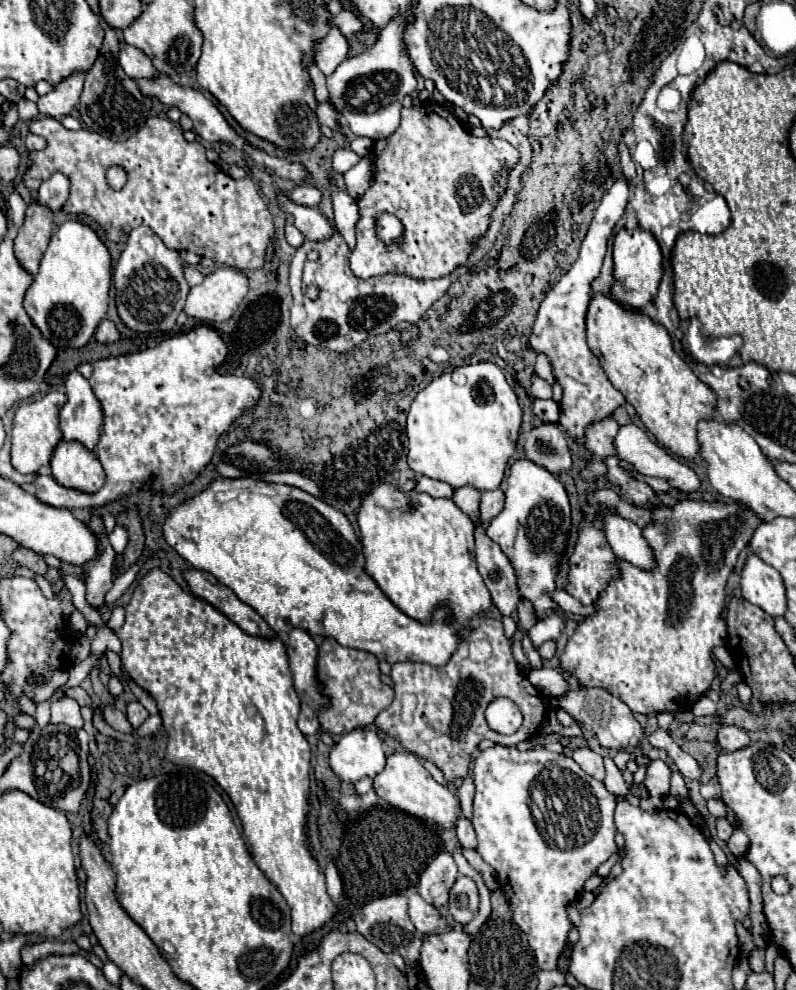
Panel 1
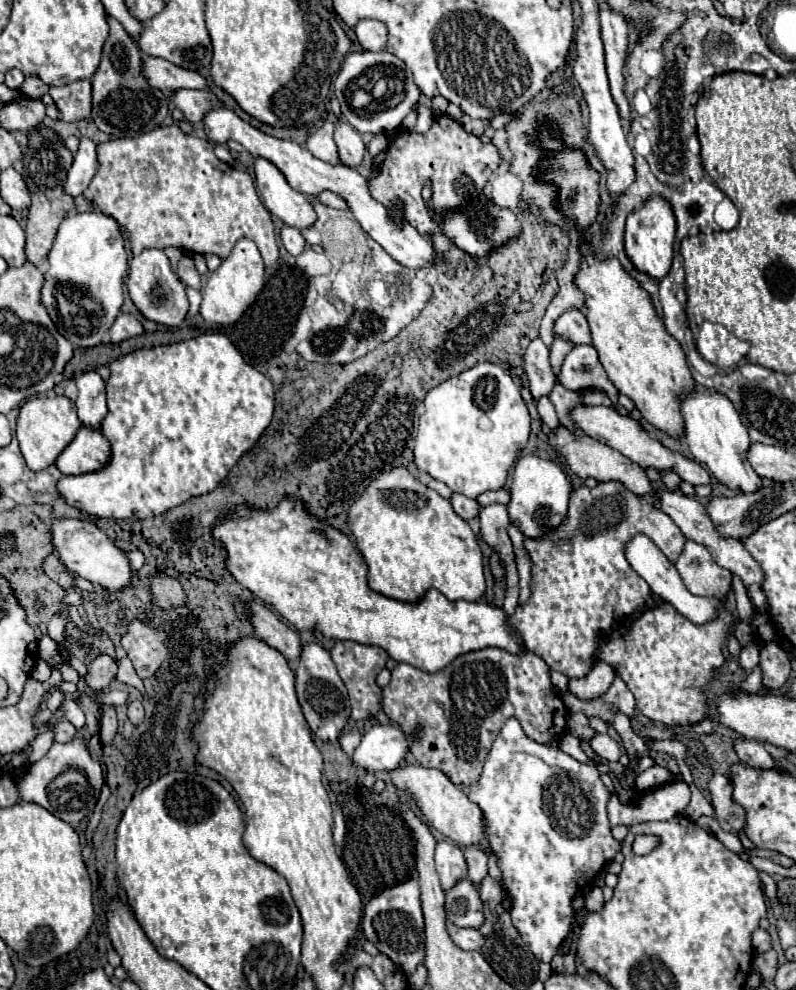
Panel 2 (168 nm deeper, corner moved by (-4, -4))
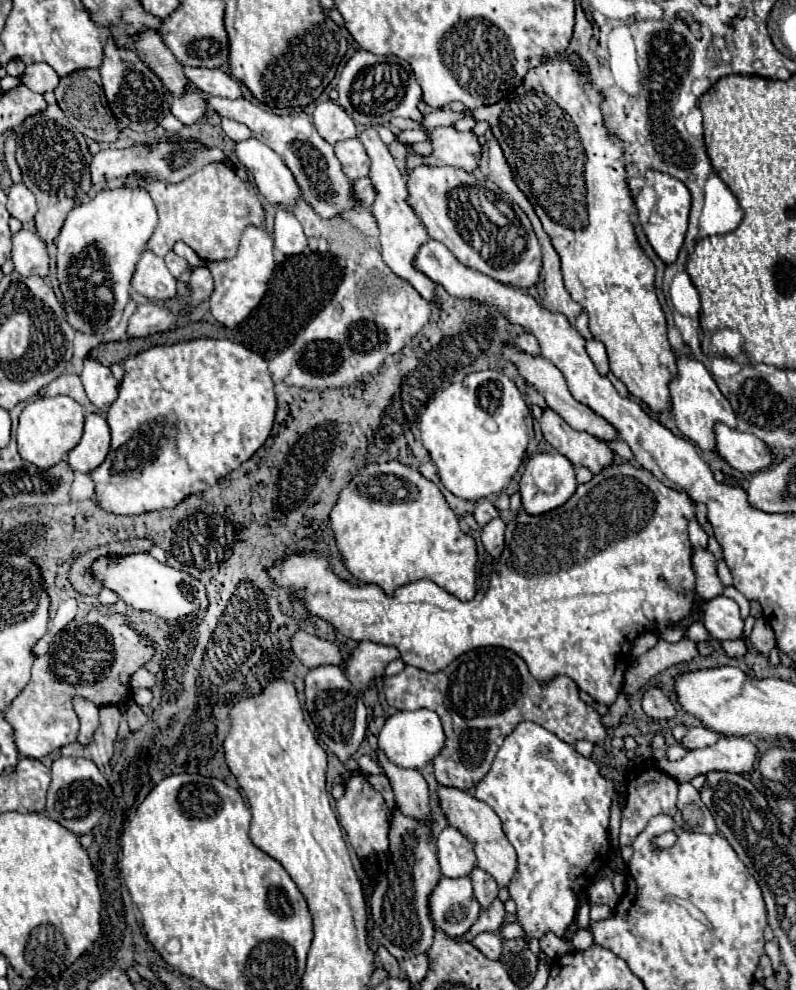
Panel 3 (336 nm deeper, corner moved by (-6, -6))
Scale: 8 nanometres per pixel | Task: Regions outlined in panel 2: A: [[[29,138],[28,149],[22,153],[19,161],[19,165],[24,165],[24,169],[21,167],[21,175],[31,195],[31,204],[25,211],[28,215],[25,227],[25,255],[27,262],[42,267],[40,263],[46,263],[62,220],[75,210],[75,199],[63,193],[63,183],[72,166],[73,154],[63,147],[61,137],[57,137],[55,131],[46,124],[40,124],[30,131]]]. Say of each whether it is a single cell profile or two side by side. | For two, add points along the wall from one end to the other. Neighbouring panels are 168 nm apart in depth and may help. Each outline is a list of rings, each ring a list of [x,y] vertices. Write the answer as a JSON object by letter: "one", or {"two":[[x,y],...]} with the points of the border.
{"A":"one"}

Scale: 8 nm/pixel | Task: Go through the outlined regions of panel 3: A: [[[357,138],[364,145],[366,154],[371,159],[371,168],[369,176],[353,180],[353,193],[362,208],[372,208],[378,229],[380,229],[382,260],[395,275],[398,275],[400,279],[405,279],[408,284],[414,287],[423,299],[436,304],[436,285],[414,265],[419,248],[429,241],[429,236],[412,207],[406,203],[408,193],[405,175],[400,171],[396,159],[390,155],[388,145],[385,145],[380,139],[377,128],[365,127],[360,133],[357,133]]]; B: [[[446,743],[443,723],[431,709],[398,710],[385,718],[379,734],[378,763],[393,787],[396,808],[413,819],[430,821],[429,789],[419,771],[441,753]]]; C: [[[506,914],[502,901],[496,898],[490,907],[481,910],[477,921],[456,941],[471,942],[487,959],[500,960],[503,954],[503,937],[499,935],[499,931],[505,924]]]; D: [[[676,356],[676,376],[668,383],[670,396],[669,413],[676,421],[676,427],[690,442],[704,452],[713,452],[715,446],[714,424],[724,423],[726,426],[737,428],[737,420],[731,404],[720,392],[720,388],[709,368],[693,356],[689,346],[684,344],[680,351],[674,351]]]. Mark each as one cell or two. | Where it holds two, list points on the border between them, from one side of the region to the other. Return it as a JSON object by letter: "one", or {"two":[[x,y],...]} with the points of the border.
{"A":{"two":[[369,176],[370,183],[374,187],[375,192],[371,206]]},"B":{"two":[[380,753],[384,753],[400,766],[419,769]]},"C":{"two":[[498,933],[480,932],[470,941]]},"D":"one"}

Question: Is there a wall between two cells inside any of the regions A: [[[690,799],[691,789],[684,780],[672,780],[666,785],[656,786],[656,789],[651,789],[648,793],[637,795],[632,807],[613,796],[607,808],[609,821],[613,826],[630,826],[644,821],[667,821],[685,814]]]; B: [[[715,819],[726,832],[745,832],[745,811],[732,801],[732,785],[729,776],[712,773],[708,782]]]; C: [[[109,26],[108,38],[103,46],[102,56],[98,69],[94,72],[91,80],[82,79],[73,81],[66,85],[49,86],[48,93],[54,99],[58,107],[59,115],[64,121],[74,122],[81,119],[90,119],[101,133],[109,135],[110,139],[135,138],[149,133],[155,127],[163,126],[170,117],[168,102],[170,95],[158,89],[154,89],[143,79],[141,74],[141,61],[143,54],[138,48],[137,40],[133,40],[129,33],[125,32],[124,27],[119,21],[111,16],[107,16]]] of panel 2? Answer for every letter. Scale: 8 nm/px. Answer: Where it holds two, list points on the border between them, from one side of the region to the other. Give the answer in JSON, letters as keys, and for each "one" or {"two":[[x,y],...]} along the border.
{"A":"one","B":"one","C":{"two":[[91,80],[91,99],[90,118]]}}

